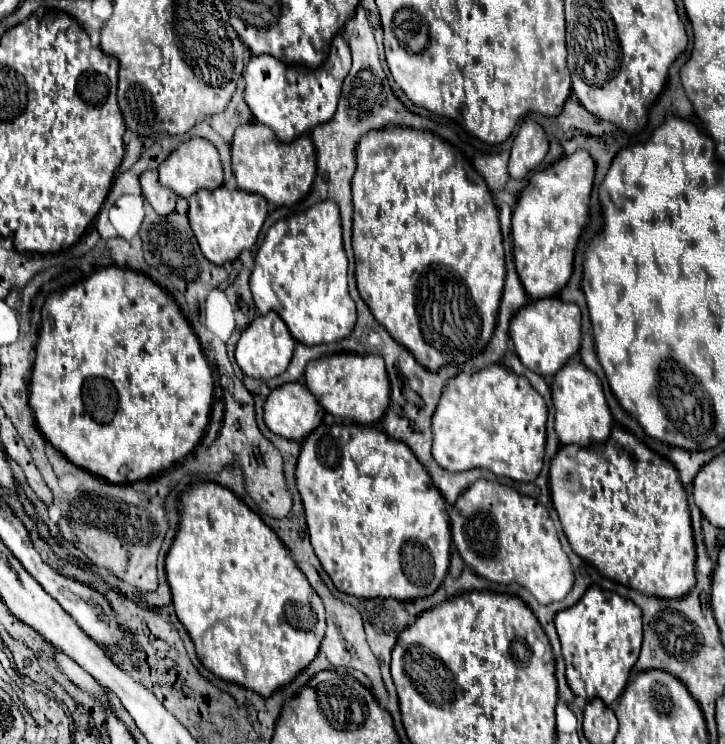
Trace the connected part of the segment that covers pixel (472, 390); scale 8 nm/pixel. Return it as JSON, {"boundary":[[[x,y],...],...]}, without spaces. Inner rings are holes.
{"boundary":[[[492,364],[476,374],[458,374],[448,382],[432,418],[432,456],[450,472],[486,468],[496,476],[532,482],[544,460],[546,420],[548,408],[542,396],[504,364]]]}

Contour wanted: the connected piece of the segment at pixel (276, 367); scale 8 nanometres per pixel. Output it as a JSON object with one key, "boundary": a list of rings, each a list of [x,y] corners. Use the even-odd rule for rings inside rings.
{"boundary":[[[268,312],[266,316],[258,316],[256,320],[252,320],[252,324],[242,332],[242,338],[236,346],[236,362],[246,376],[270,380],[280,376],[288,368],[294,354],[294,346],[296,340],[288,332],[282,318],[276,316],[276,312]]]}

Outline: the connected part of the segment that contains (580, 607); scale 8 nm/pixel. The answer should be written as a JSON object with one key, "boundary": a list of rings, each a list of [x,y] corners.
{"boundary":[[[590,586],[574,606],[556,614],[554,624],[562,642],[566,678],[572,692],[584,700],[600,698],[610,706],[622,694],[628,674],[638,660],[642,648],[642,610],[616,592]]]}

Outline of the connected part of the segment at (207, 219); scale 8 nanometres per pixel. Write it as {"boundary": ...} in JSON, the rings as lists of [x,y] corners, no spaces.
{"boundary":[[[220,186],[216,190],[200,190],[194,196],[190,196],[188,202],[190,226],[200,244],[200,250],[210,262],[218,266],[236,260],[242,250],[252,250],[268,214],[268,202],[264,200],[264,196],[250,194],[238,188],[228,190]]]}

